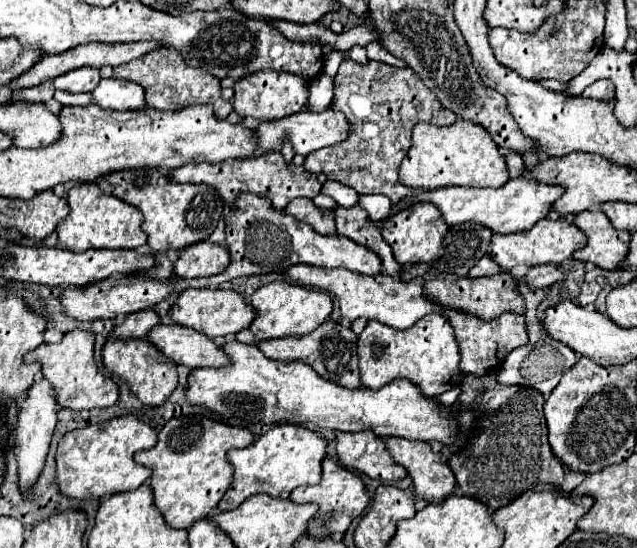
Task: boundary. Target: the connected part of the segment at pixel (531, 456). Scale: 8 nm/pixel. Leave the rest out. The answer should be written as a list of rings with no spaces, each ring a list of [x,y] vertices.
[[[497,371],[489,375],[465,375],[461,381],[461,397],[455,409],[477,409],[477,427],[469,437],[469,445],[449,459],[449,467],[457,477],[463,495],[479,499],[489,509],[509,505],[521,493],[537,483],[563,483],[563,465],[553,455],[547,441],[547,423],[543,415],[543,395],[527,387],[503,387],[495,381]]]

